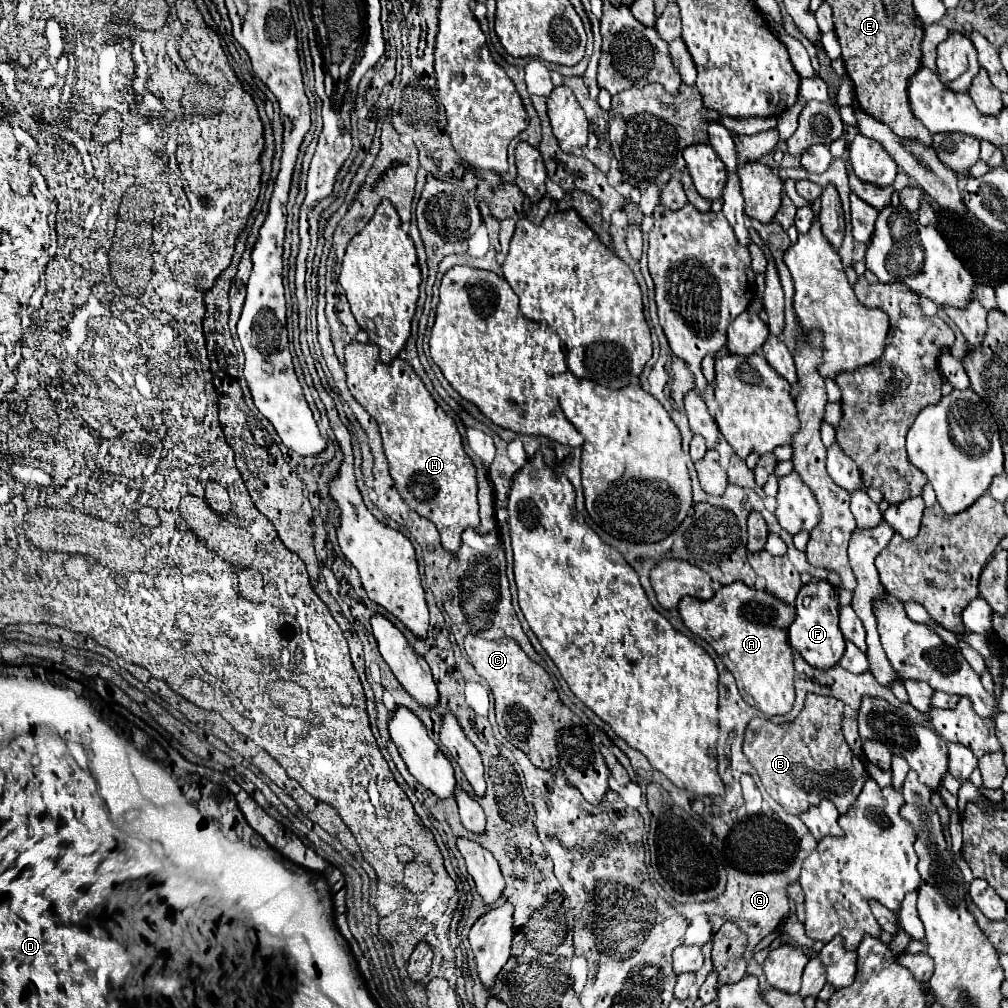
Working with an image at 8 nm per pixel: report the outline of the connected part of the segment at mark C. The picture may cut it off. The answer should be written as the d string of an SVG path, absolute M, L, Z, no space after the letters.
M466 636L464 648L470 664L490 684L496 700L496 722L502 736L512 746L520 748L536 768L544 768L554 776L564 776L568 784L580 790L586 802L602 802L606 790L610 790L610 770L580 718L558 698L548 672L530 660L512 638L482 640L478 636Z

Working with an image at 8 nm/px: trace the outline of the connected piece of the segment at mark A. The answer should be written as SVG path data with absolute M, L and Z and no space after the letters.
M744 582L722 586L714 598L682 598L678 612L686 628L706 640L724 666L734 674L738 690L750 706L766 716L786 714L794 704L794 662L788 642L788 628L794 622L794 606L774 598L766 590L756 590Z

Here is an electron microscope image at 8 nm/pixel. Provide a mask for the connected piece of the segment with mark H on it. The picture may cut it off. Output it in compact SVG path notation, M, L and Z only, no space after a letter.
M352 342L350 346L346 346L346 382L350 394L368 410L368 414L380 426L390 476L396 484L398 494L412 510L432 520L440 532L442 546L448 552L456 552L460 548L460 534L468 526L476 528L480 524L480 516L478 516L478 502L476 502L476 494L478 494L476 468L462 448L462 438L458 434L454 420L436 404L436 400L430 396L420 376L412 370L412 366L406 360L394 358L394 362L384 364L380 360L378 346L372 342L368 344Z

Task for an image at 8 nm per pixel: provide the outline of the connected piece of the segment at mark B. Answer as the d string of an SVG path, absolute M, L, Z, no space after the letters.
M808 694L802 712L784 724L752 718L744 732L744 756L756 768L766 792L790 814L802 814L822 798L830 798L840 814L858 798L868 774L864 762L850 750L844 734L844 704L832 696Z

